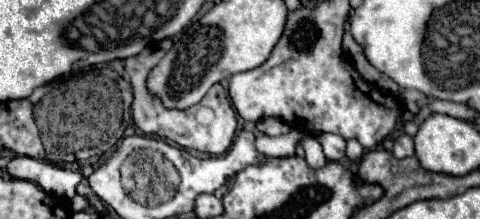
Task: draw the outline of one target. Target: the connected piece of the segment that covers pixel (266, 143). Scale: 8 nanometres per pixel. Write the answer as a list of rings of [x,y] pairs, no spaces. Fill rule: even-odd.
[[[291,130],[289,134],[281,134],[281,136],[259,136],[255,146],[261,154],[265,154],[267,158],[279,158],[279,156],[293,156],[295,154],[295,146],[297,146],[297,136],[301,136],[301,132]]]

